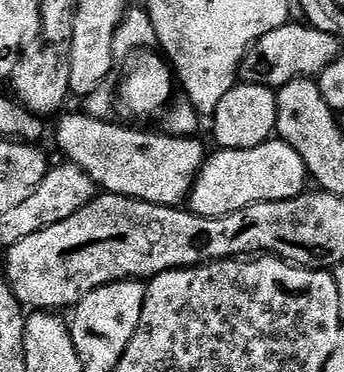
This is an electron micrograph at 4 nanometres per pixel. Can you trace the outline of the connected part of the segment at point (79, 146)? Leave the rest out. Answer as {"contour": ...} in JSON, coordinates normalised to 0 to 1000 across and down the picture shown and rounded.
{"contour":[[[238,296],[177,312],[166,315],[169,347],[157,355],[172,403],[201,438],[244,457],[299,519],[323,516],[491,559],[544,546],[564,484],[605,417],[605,401],[576,371],[360,344],[349,333],[320,333],[317,320],[259,312]]]}

